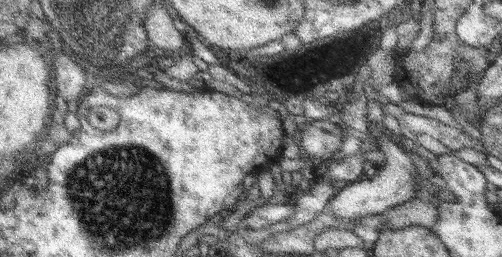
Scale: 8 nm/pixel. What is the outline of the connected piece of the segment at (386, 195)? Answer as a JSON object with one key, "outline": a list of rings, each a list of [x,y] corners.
{"outline":[[[383,135],[376,140],[378,149],[385,156],[385,163],[379,167],[379,174],[374,181],[362,179],[358,182],[349,183],[348,185],[339,186],[337,195],[333,197],[329,203],[331,211],[336,217],[344,220],[361,220],[369,218],[376,220],[384,211],[391,210],[397,206],[401,206],[406,202],[417,200],[417,190],[419,187],[415,185],[415,174],[417,167],[411,161],[411,155],[403,151],[403,146],[398,143],[393,136],[386,137]]]}

